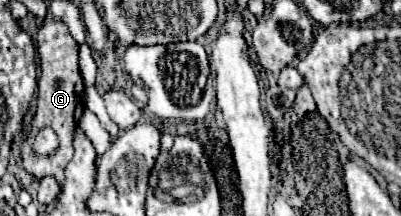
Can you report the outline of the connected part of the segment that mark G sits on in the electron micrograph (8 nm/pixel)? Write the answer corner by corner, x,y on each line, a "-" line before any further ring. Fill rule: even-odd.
46,17
44,21
38,21
38,35
36,35
36,57
40,65
40,79
38,79
38,103
36,113
30,123
30,131
26,139
20,143
20,157
22,165
28,173
32,173
36,179
42,179
46,175
52,175
60,185
64,183
64,169
70,163
74,149
72,149
72,137
78,125
78,119
84,111
84,81
78,69
78,45
66,33
66,27
60,21
54,21
52,17
-
42,127
52,127
60,139
60,147
52,157
34,157
30,153
30,145
34,141
34,135

